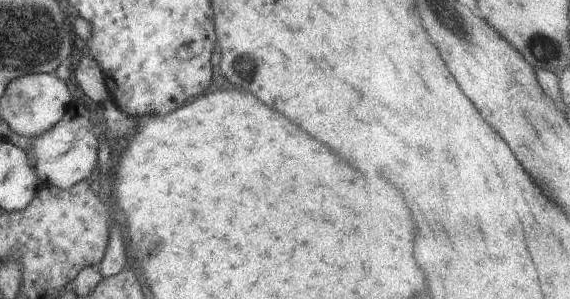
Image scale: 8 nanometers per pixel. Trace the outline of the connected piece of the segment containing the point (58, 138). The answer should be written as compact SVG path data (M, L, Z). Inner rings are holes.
M72 104L53 128L31 141L32 146L29 146L29 151L25 150L25 154L31 160L32 153L35 152L34 169L40 182L51 184L59 190L69 190L82 180L87 180L97 166L97 137L93 134L93 124L89 119L89 112L81 112L77 104Z

